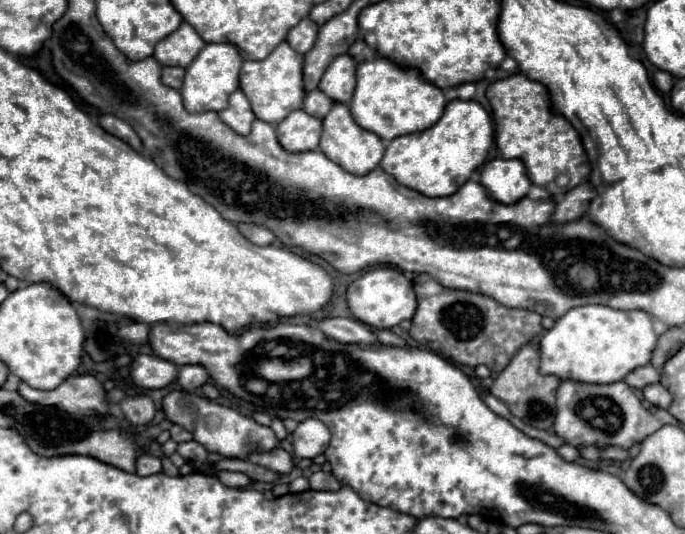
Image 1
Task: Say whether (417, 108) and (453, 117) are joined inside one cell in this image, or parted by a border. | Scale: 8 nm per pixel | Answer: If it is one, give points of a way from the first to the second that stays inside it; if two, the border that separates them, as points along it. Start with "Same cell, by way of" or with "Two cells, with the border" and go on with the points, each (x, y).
Two cells, with the border (387, 143), (397, 137), (425, 132), (427, 129), (431, 129), (442, 117), (448, 102)

